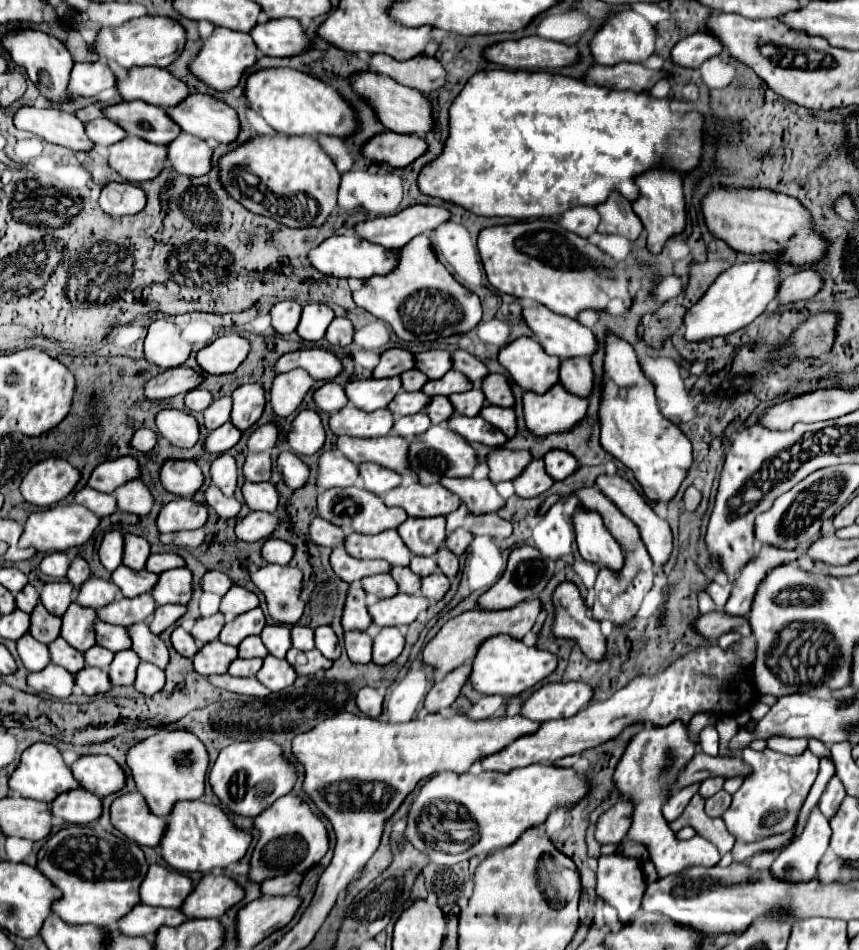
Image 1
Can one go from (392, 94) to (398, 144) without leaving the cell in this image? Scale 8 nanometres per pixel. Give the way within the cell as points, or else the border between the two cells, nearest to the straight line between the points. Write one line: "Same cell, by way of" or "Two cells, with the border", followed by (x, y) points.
Two cells, with the border (387, 130), (391, 130), (395, 133), (402, 134), (412, 133), (425, 138)

